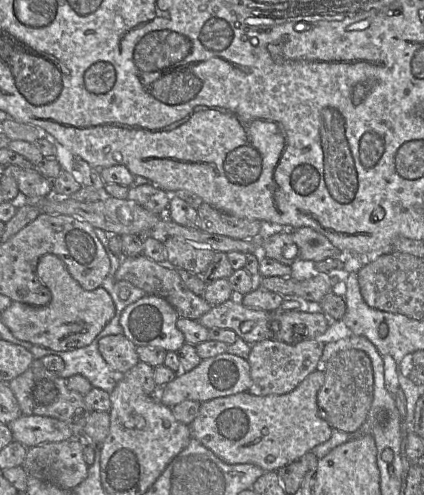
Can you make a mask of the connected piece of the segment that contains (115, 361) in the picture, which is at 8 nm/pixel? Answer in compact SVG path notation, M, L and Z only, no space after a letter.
M123 334L100 338L98 349L103 359L114 370L127 374L138 362L136 345Z

